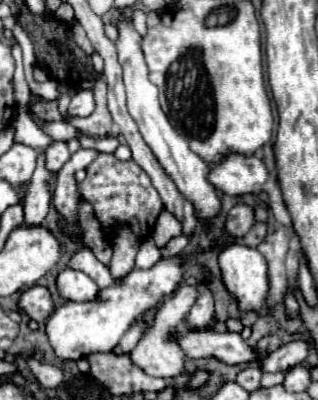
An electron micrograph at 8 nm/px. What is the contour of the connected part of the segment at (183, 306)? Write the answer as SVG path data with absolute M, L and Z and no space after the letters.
M181 285L179 291L169 297L157 311L157 317L155 317L155 323L151 327L151 331L147 335L141 337L141 341L137 343L137 347L129 353L131 355L131 361L137 365L137 367L143 367L143 371L151 377L163 377L163 379L171 379L179 373L183 373L183 365L185 365L185 355L183 351L179 349L179 345L175 341L171 341L171 333L177 331L181 327L181 323L185 321L189 309L193 307L197 299L197 289L191 287L191 285Z

